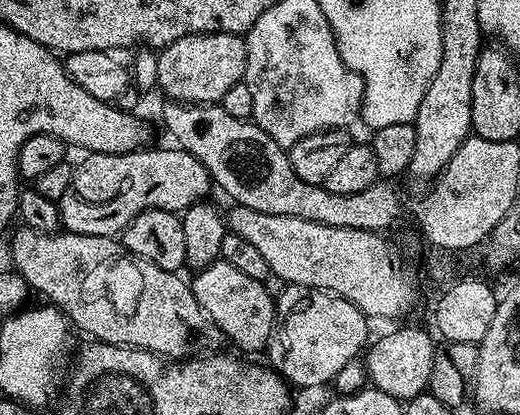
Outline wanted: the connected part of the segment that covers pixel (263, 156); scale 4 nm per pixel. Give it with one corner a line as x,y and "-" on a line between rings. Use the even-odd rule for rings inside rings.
176,101
164,102
163,107
163,123
167,126
169,134
175,138
174,146
181,151
187,151
193,157
197,157
197,161
201,161
201,165
205,165
205,169
211,174
211,182
216,188
219,187
232,200
232,204
248,207
249,209
257,209
261,213
281,213
285,217
301,217
305,221
317,221
321,225
333,225
334,227
348,227
349,229
365,229
366,231
386,232
386,227
391,227
399,219
399,214
403,211
403,199
399,196
399,191
394,187
394,182
380,181
374,183
369,189
361,189
361,193
329,193
329,189
325,185
316,185
314,183
306,183
301,181
301,177
297,177
297,173
293,173
293,165
291,164
290,154
281,145
277,145
277,141
273,141
273,137
269,137
269,133
265,133
265,129
258,127
251,119
238,119
225,113
222,105
204,105
201,103
178,103

